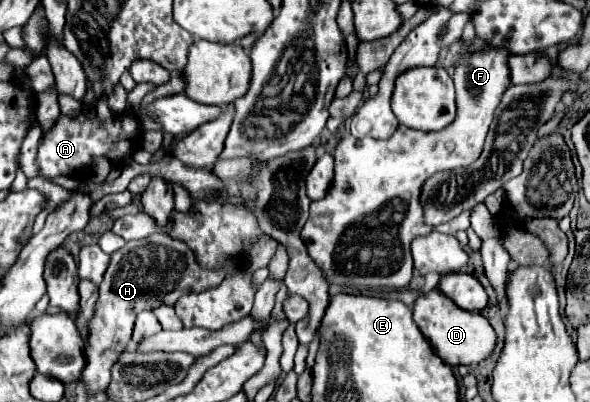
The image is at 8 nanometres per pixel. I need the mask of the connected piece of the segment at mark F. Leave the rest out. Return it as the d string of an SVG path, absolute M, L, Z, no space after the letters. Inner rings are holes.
M488 45L482 51L462 51L454 63L454 87L456 87L456 105L458 117L454 125L448 125L440 131L416 131L410 127L398 127L390 139L354 139L352 135L344 135L338 149L334 151L334 183L324 199L314 201L310 205L310 219L302 229L302 241L308 249L310 259L318 265L324 279L334 285L350 285L350 287L392 287L402 289L412 279L412 255L410 243L418 235L428 235L432 227L424 221L424 211L420 205L420 193L426 179L430 179L438 171L452 171L458 167L468 167L474 163L494 119L494 111L504 95L504 91L512 85L508 57L512 53L506 47Z

